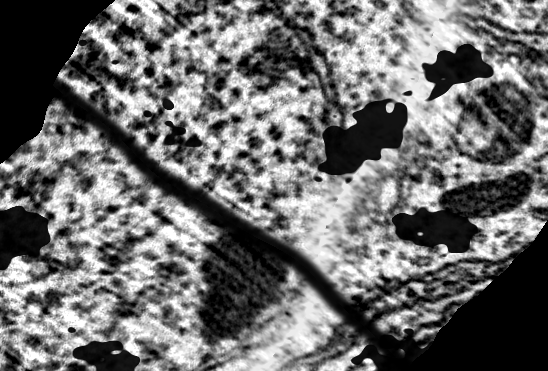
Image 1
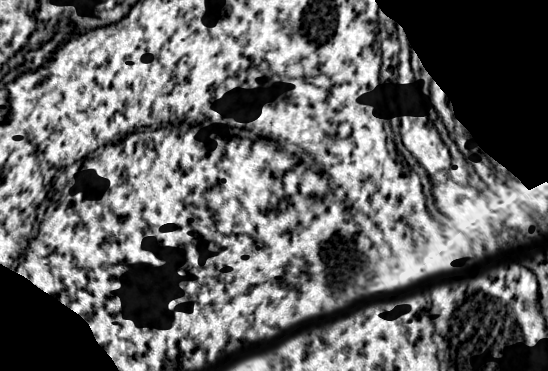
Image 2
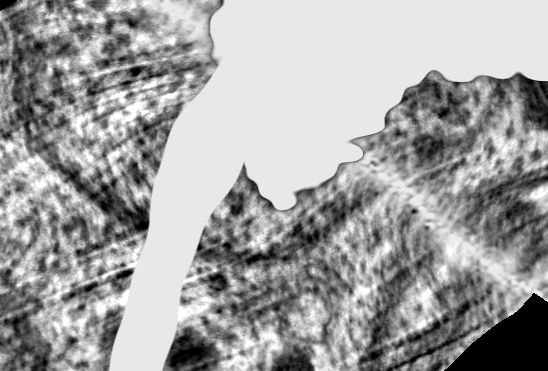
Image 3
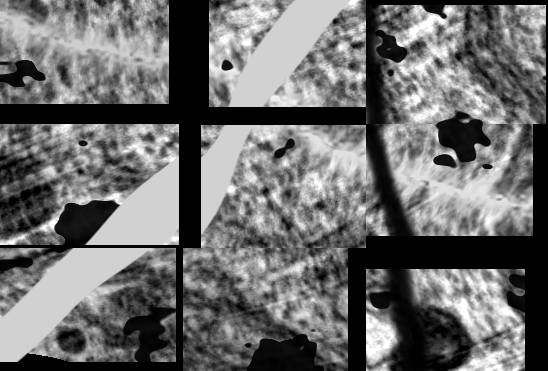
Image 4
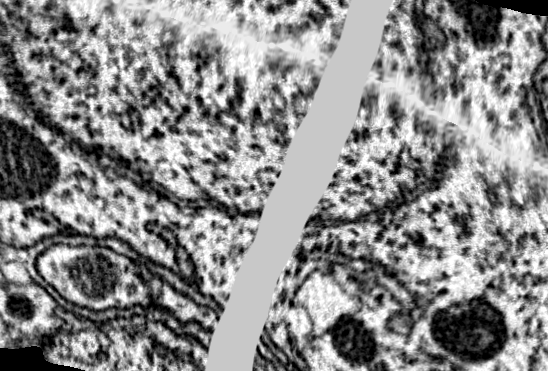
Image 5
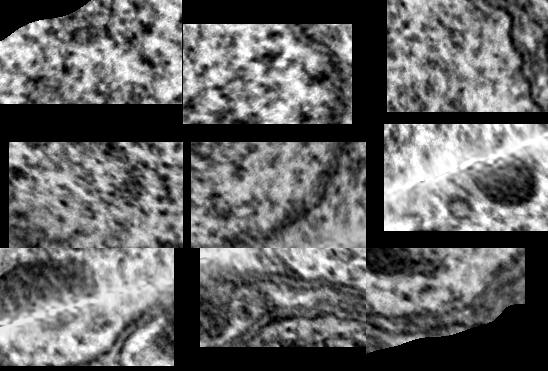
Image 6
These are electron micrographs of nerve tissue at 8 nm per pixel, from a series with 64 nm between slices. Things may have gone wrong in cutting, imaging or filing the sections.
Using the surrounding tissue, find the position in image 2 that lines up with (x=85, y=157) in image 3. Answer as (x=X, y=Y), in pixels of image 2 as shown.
(x=130, y=166)

